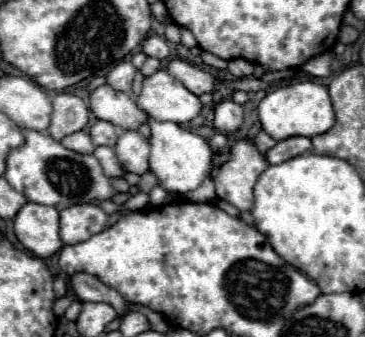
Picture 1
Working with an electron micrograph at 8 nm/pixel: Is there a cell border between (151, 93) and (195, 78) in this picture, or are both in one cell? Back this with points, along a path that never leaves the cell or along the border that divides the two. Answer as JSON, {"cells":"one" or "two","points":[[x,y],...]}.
{"cells":"two","points":[[166,70],[175,79],[183,83],[191,93],[199,96]]}

